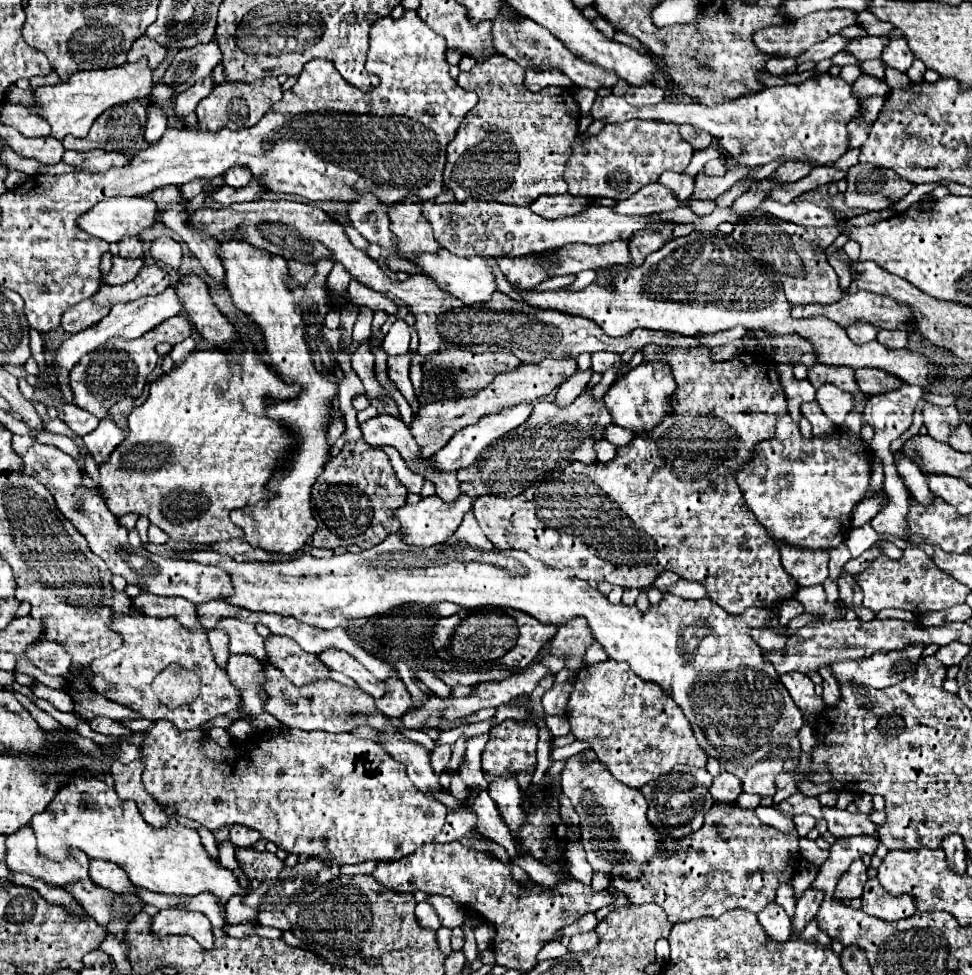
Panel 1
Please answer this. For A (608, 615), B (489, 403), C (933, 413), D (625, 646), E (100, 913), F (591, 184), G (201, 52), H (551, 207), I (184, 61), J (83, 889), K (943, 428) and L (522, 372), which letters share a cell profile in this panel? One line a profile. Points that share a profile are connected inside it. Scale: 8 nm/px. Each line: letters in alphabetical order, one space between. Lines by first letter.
A D
B L
C K
E J
F
G I
H

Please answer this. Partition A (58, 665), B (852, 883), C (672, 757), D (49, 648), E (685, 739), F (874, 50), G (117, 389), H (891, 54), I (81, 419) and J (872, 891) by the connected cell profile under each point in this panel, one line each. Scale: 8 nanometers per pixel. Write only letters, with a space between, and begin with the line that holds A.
A D
B
C E
F
G
H
I
J

